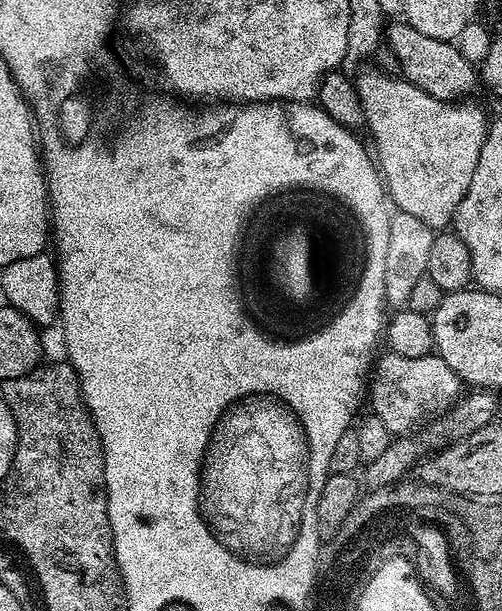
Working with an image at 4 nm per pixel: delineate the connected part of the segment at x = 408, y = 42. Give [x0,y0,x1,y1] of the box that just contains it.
[385,19,477,102]

